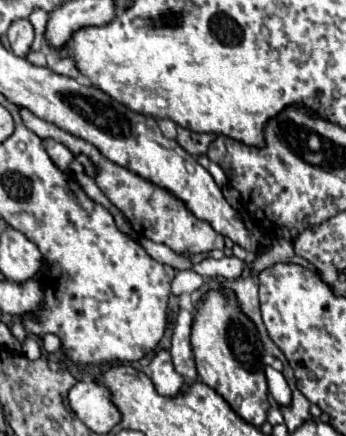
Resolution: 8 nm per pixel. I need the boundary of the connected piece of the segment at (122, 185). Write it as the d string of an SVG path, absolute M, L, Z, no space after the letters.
M20 108L20 116L26 128L30 128L32 132L36 132L41 139L51 138L64 144L72 154L76 154L76 150L80 150L82 154L86 154L90 158L90 162L96 166L96 184L98 188L106 194L106 198L126 216L126 220L132 224L132 228L142 236L142 238L150 238L154 242L166 244L168 248L172 248L178 254L204 254L210 250L222 250L224 248L224 236L220 236L218 232L212 230L210 224L198 220L196 216L192 216L192 212L188 212L188 208L184 208L184 204L180 204L180 200L176 200L168 190L162 190L158 186L154 186L152 182L136 176L134 172L110 162L108 158L104 158L96 146L88 144L82 138L76 138L60 128L56 128L54 124L38 118L36 114L32 114L26 108Z

